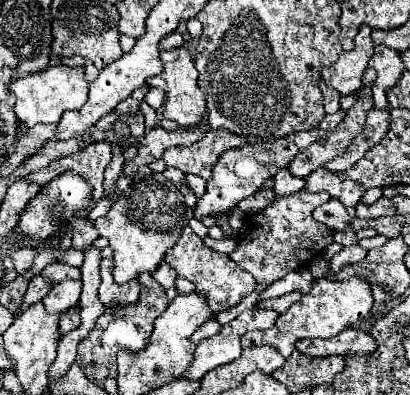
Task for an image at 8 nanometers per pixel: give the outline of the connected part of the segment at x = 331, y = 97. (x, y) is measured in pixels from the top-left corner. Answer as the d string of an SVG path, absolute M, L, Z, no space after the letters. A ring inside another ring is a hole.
M323 79L319 82L319 88L323 91L323 97L325 97L325 111L327 113L337 113L341 107L339 107L339 97L337 91L333 91L331 87L327 87Z

